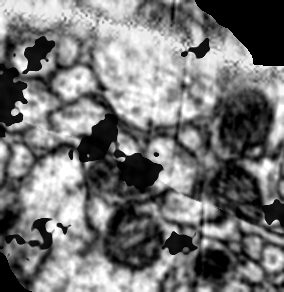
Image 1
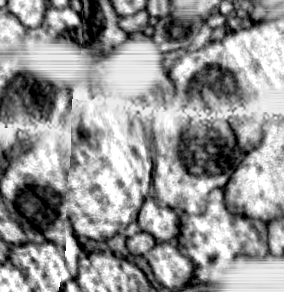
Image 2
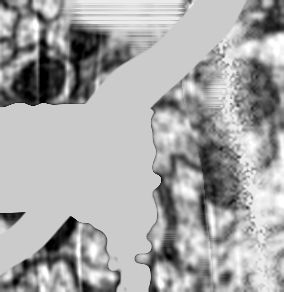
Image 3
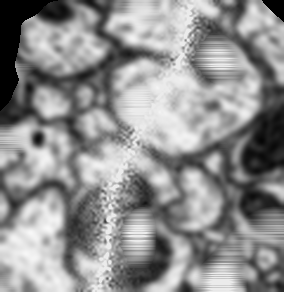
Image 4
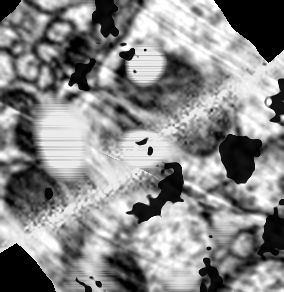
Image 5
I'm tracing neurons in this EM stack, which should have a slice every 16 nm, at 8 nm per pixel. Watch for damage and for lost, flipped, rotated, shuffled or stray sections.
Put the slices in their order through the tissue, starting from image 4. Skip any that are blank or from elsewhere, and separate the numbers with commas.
4, 3, 2, 1, 5

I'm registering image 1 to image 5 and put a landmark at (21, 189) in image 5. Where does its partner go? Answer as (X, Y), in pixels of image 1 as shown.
(255, 127)

